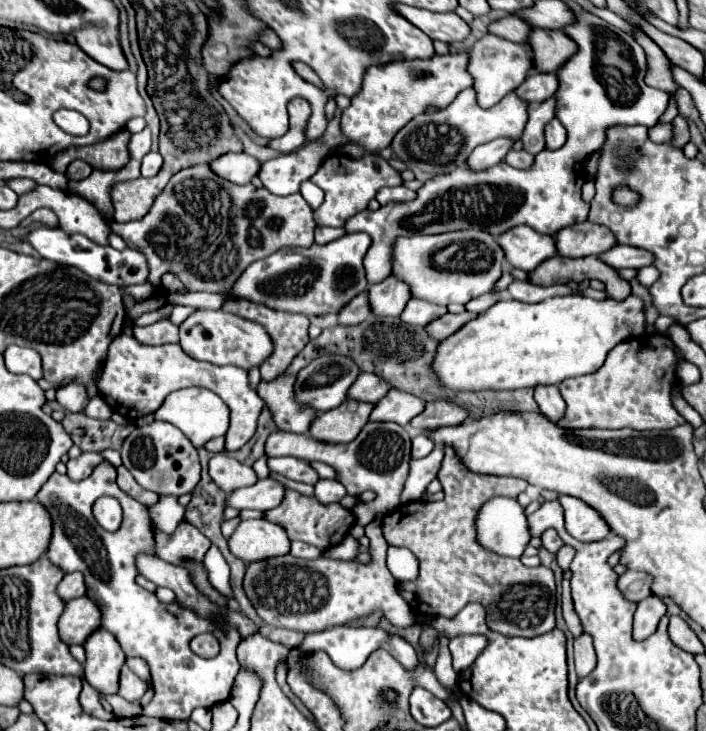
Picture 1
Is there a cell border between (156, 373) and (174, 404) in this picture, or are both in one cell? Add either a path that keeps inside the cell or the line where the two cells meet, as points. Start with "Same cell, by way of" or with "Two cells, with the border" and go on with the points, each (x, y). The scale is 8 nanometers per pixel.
Two cells, with the border (154, 414), (172, 392), (189, 387), (205, 388), (216, 393), (230, 409), (229, 428), (224, 437)

